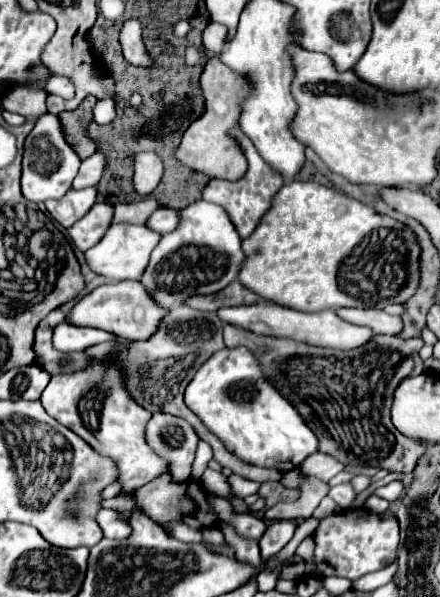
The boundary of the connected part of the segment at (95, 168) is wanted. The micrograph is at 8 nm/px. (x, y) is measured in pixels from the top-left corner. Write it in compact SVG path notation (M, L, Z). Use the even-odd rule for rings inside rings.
M97 151L93 157L85 159L81 163L79 175L73 181L73 189L85 189L85 187L97 185L105 173L105 165L107 165L107 157L101 151Z

